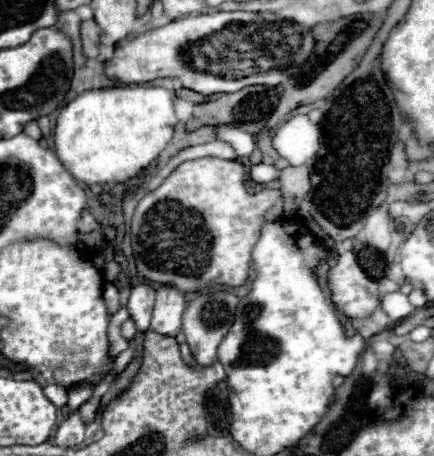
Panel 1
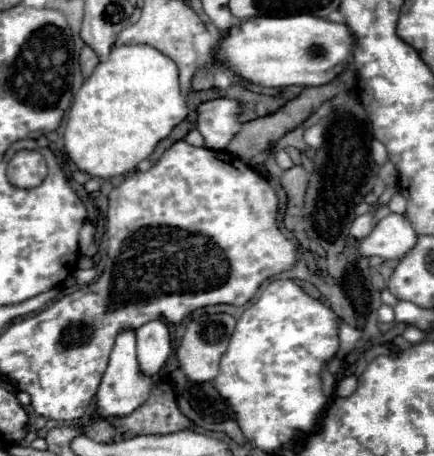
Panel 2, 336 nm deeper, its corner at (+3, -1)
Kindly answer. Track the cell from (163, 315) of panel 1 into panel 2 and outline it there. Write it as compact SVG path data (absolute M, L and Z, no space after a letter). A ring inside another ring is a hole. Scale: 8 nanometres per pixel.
M155 319L137 331L137 359L145 375L157 375L171 353L171 333L163 319Z

